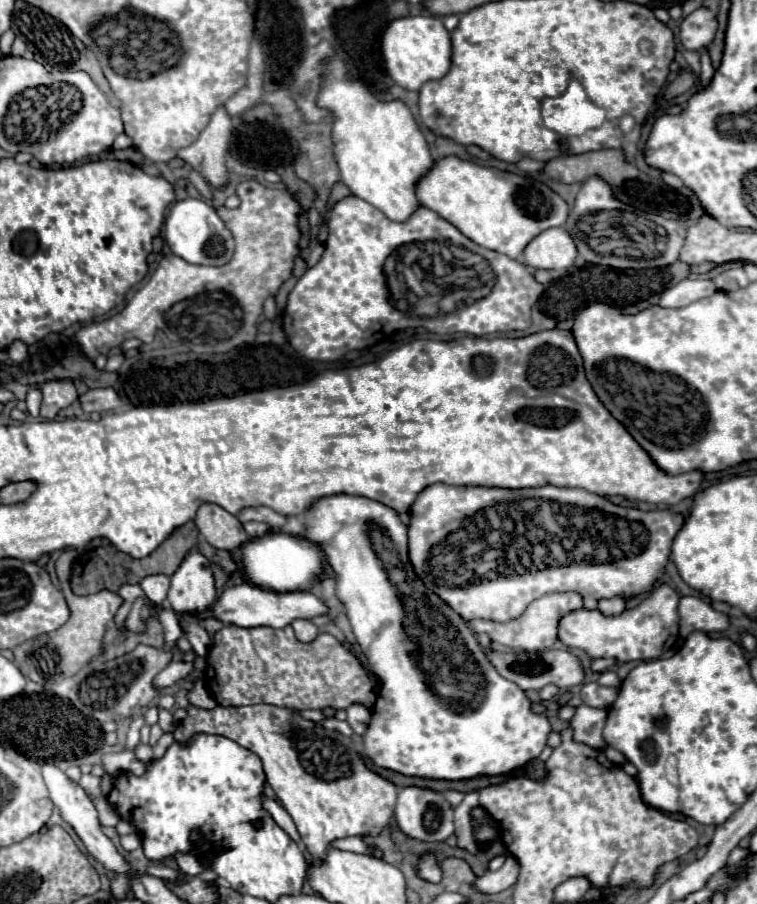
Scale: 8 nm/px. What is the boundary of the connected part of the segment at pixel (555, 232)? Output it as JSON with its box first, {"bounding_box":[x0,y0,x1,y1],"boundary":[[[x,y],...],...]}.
{"bounding_box":[523,228,577,270],"boundary":[[[551,228],[533,238],[523,250],[523,264],[539,270],[565,270],[577,258],[575,244],[563,228]]]}

